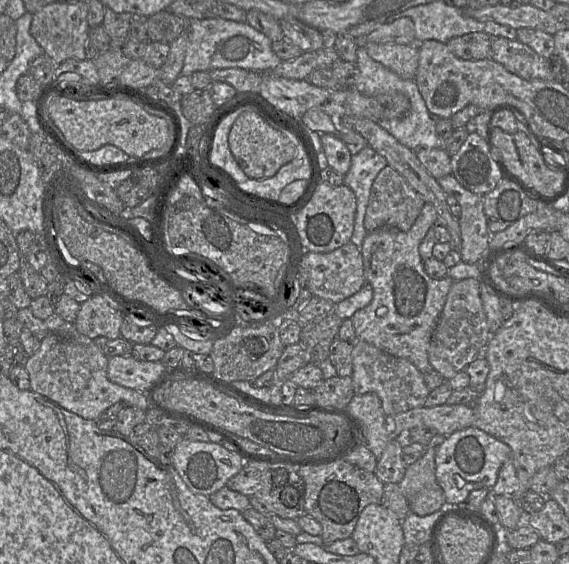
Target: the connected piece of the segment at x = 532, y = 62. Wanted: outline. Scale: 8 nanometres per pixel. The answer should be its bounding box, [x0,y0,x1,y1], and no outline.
[490,38,553,80]

